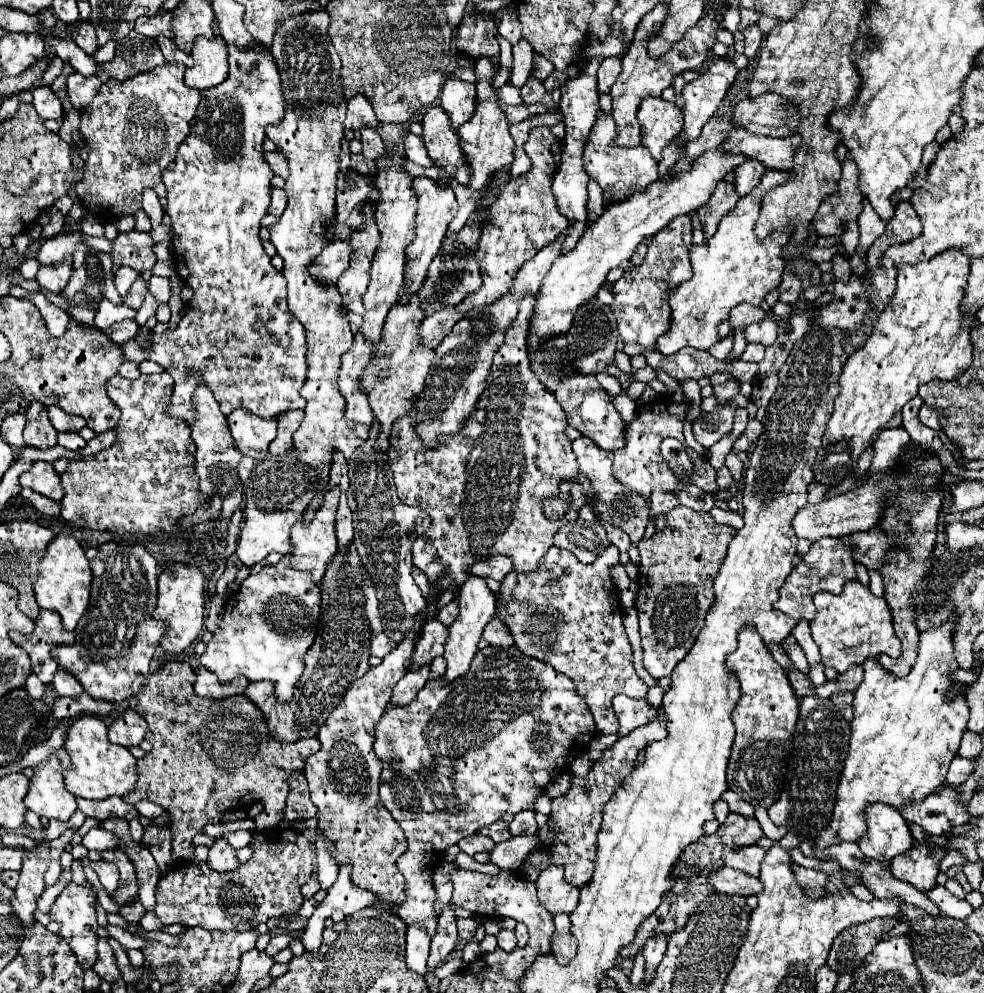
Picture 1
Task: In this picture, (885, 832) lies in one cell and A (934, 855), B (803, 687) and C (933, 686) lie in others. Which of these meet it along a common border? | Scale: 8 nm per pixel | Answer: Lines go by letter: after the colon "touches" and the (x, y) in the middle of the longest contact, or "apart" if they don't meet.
A: touches (902, 853)
B: apart
C: touches (865, 816)

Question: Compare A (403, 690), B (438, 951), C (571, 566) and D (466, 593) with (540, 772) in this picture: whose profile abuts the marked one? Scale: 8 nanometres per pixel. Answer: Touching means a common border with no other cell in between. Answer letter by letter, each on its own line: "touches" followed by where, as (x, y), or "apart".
A: touches (410, 700)
B: touches (436, 928)
C: touches (564, 675)
D: touches (466, 672)

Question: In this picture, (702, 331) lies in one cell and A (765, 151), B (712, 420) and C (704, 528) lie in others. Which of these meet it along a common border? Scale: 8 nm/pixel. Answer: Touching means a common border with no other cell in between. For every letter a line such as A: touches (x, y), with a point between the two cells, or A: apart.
A: touches (777, 170)
B: apart
C: apart

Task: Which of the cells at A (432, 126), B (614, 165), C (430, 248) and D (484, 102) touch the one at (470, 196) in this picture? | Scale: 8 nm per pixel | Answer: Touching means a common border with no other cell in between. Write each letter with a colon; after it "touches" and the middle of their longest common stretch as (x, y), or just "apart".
A: touches (458, 180)
B: apart
C: touches (457, 207)
D: touches (474, 188)

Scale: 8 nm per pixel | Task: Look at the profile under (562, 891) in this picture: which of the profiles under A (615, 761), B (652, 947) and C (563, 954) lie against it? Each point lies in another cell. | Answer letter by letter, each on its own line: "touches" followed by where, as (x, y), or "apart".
A: touches (564, 873)
B: apart
C: touches (562, 911)

